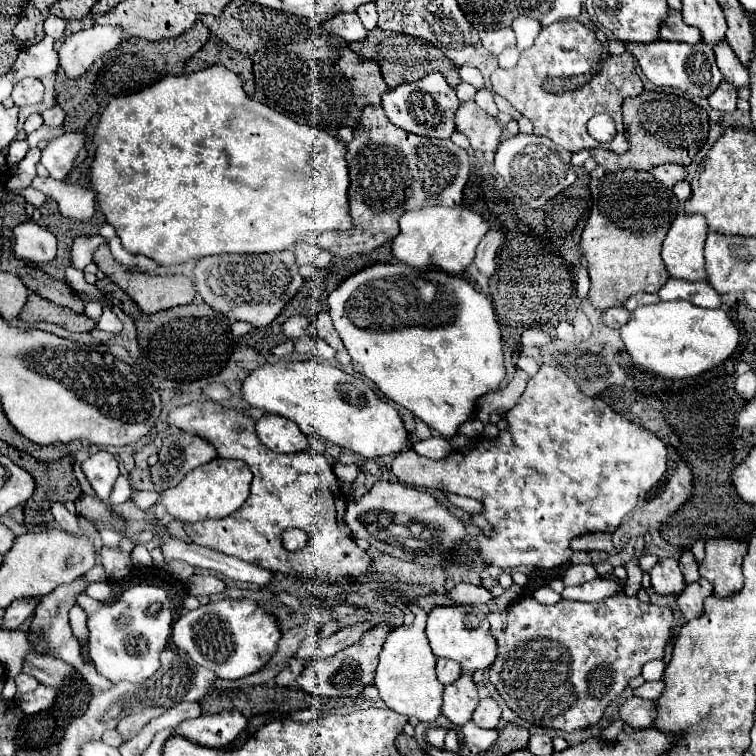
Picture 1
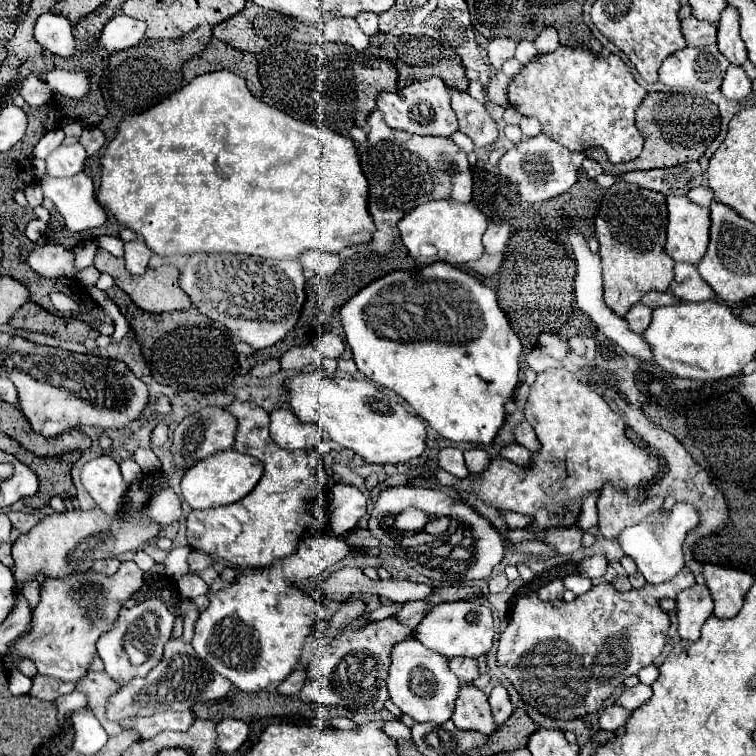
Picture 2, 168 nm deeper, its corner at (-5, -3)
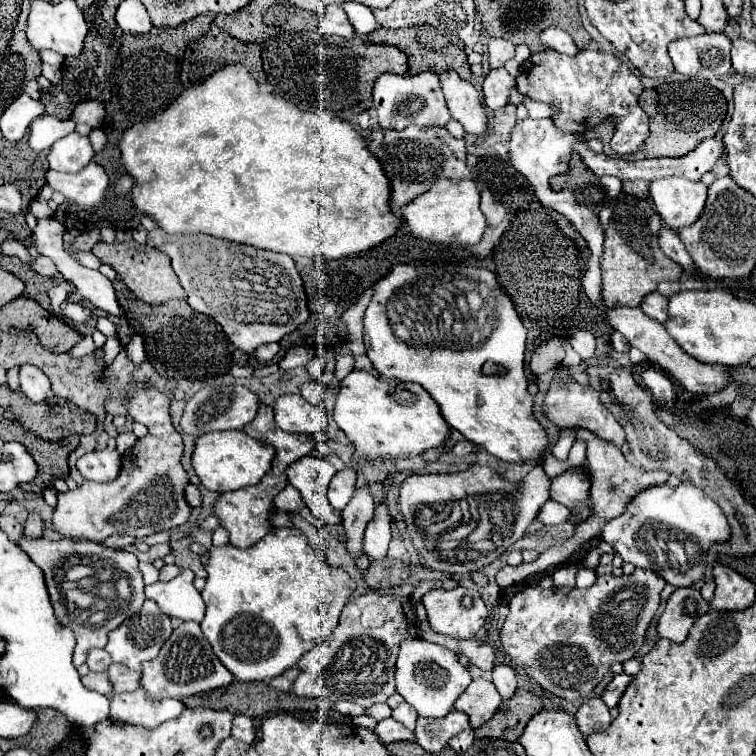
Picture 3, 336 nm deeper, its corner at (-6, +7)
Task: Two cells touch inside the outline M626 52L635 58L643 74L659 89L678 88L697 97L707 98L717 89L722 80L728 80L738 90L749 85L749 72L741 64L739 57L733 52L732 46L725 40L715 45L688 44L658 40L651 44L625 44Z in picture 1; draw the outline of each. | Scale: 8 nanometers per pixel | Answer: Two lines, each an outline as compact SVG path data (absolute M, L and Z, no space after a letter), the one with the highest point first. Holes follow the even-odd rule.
M658 40L651 44L625 44L626 52L635 58L643 74L659 89L678 88L697 97L707 98L717 89L723 75L716 64L713 47L701 42L688 44Z
M725 40L713 48L718 69L722 72L723 80L728 80L738 90L749 85L749 72L741 64L739 57L733 52L732 46Z

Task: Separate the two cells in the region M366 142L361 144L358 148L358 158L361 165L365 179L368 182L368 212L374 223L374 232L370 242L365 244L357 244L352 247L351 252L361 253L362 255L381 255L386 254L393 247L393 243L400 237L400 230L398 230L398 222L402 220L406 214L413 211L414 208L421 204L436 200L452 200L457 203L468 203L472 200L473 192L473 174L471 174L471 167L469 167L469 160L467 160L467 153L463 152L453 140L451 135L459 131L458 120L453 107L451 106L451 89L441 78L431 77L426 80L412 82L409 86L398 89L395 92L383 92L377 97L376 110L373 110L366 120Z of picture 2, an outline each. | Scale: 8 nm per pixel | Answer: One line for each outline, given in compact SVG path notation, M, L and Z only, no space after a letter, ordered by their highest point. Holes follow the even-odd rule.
M431 77L412 82L395 92L383 92L377 97L378 109L390 128L411 134L451 137L459 131L458 120L451 106L451 89L441 78Z
M378 109L373 110L367 117L365 131L366 142L359 146L358 158L368 182L368 212L374 223L374 232L370 242L353 246L351 252L362 255L381 255L389 252L393 243L400 237L399 220L421 204L436 200L452 200L457 203L468 203L472 200L474 182L467 153L457 147L450 137L417 135L390 128Z

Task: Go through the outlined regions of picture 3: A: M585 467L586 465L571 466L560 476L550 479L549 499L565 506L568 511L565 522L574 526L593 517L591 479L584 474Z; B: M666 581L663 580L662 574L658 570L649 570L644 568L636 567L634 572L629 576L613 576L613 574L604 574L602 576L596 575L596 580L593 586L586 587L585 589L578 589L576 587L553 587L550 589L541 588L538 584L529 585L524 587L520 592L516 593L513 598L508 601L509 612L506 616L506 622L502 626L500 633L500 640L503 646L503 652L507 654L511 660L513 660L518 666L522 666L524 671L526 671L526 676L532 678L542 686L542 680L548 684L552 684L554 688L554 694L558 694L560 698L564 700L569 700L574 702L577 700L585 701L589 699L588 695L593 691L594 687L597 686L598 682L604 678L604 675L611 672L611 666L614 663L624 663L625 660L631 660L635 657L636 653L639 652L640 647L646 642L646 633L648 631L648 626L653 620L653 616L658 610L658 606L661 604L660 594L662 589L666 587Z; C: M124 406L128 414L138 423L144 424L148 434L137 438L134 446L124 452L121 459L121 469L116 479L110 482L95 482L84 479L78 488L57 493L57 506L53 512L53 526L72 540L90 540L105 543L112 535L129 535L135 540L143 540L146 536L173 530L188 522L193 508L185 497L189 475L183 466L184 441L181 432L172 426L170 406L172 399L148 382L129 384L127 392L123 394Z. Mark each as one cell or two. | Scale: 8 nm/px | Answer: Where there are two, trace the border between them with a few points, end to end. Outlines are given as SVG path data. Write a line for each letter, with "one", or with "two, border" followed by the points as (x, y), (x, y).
A: one
B: one
C: one

